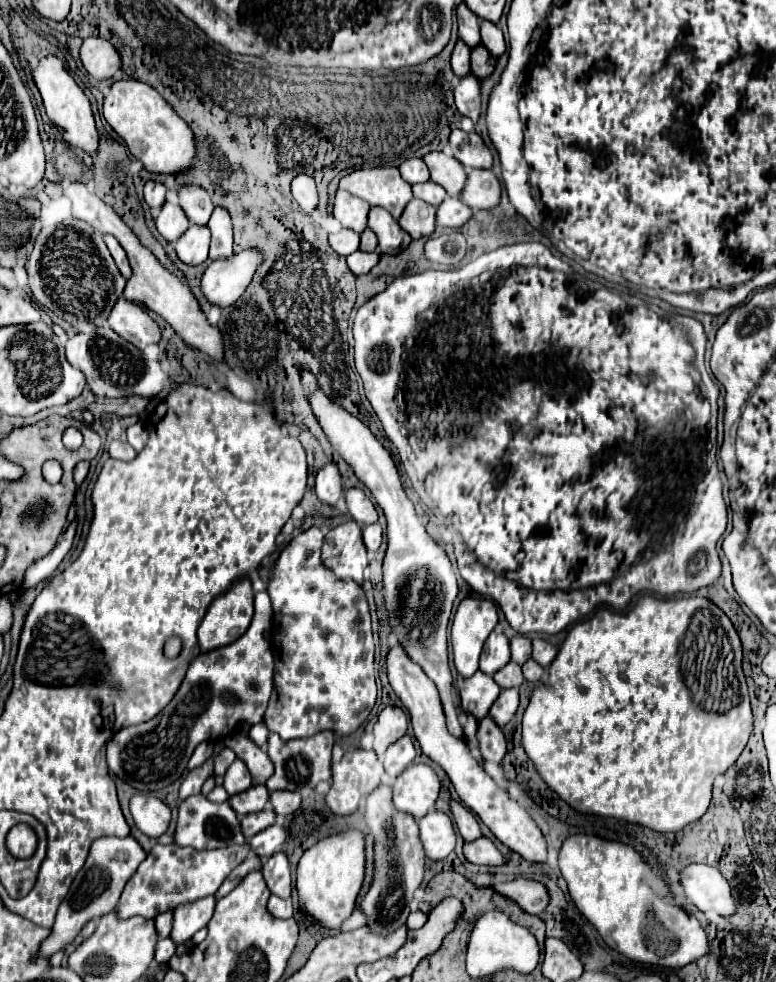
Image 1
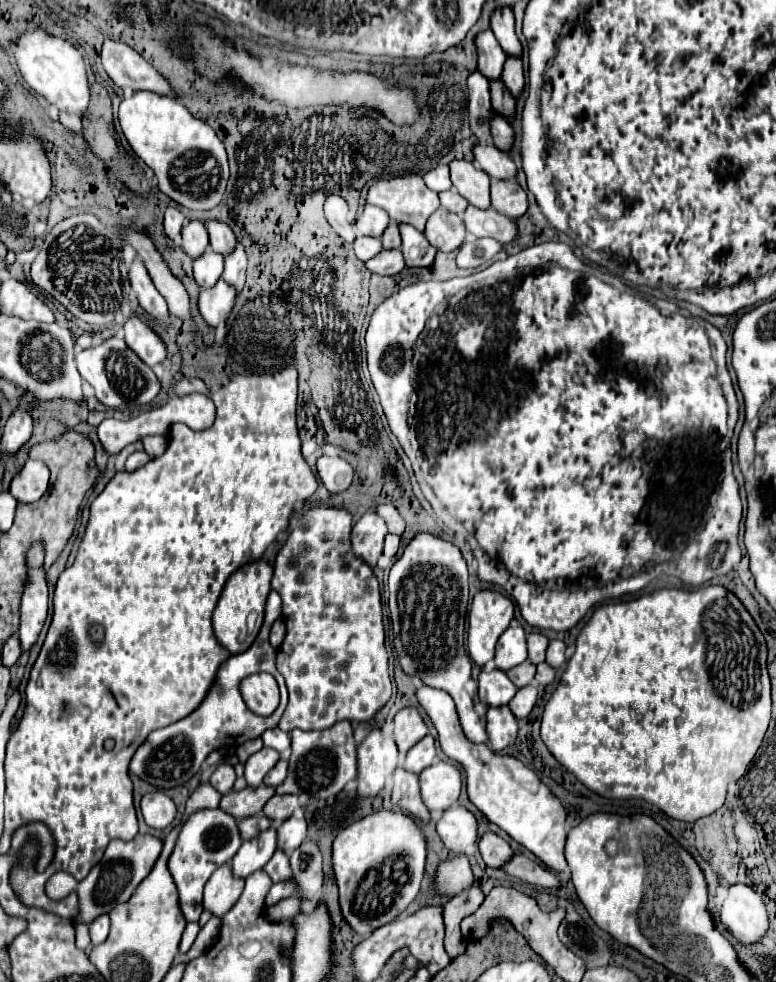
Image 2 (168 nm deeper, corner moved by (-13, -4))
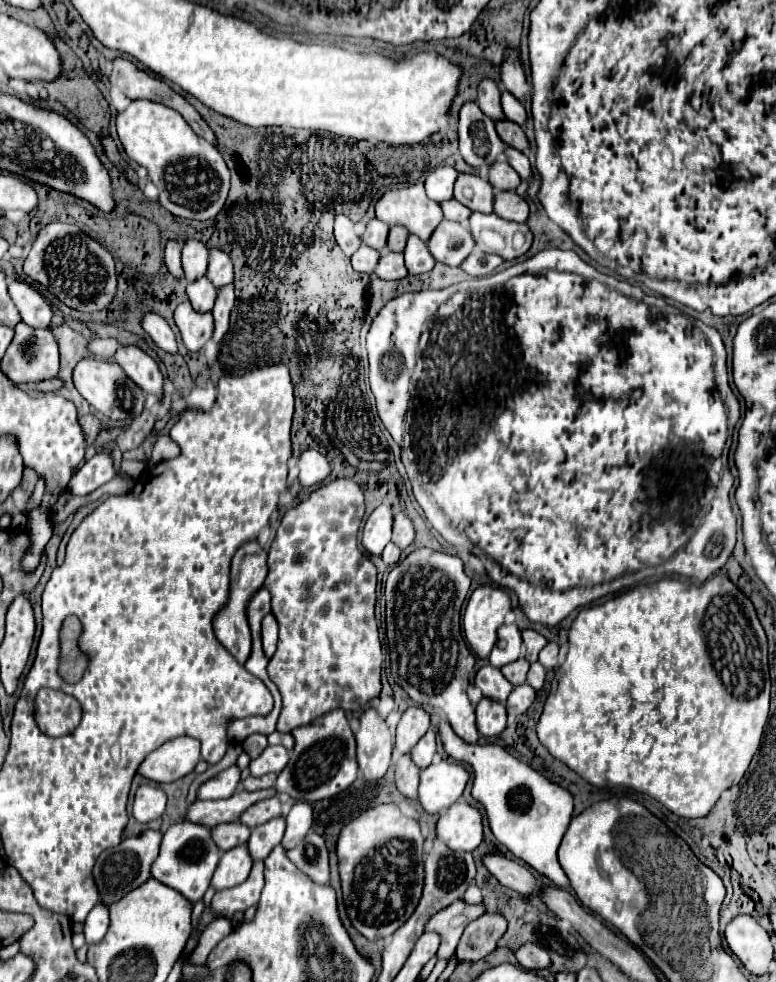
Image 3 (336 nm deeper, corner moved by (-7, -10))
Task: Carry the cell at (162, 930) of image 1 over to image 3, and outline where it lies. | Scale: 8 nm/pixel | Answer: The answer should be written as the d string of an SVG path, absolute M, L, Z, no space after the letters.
M184 819L180 823L168 827L168 831L164 833L164 839L160 845L160 855L152 865L152 877L164 885L176 889L184 897L188 897L190 903L196 903L204 897L206 889L210 887L210 879L212 879L212 873L214 873L218 861L220 861L220 847L216 847L210 827Z

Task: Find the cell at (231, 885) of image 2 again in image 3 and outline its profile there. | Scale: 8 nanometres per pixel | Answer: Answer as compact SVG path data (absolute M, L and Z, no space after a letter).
M246 845L234 847L222 855L210 885L216 891L232 889L232 887L244 883L244 879L248 879L250 867L252 867L252 859L248 855L248 847Z

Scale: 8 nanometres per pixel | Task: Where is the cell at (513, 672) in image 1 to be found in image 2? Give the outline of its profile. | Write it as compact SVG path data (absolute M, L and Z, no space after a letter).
M528 659L522 665L516 665L514 669L508 671L508 677L510 677L510 681L514 681L516 687L526 687L526 685L534 683L534 675L536 675L536 665Z

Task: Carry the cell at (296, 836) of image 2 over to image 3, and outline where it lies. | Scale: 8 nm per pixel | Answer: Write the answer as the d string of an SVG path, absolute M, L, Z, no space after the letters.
M304 801L296 803L286 815L286 833L282 837L284 851L296 847L306 837L310 825L312 825L312 807Z

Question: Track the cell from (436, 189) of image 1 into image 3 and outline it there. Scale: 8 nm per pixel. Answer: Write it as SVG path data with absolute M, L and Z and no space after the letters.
M448 199L448 201L440 203L440 207L442 207L442 213L444 213L444 219L448 219L448 221L464 223L470 217L470 209L464 207L462 203L458 203L456 199Z

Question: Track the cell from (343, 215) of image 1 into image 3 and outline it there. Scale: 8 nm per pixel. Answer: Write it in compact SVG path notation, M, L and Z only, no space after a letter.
M372 219L372 221L368 223L364 235L362 235L362 243L368 245L368 247L372 247L372 249L378 249L378 251L380 251L380 249L386 245L388 229L390 229L390 227L388 227L386 223L382 223L382 221L378 221L378 219Z

